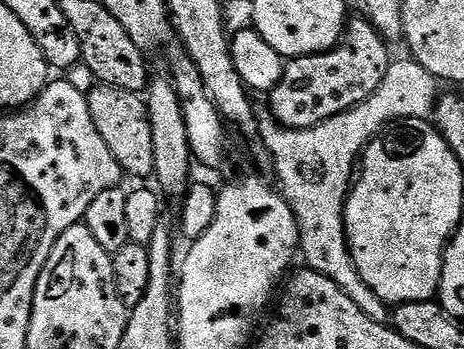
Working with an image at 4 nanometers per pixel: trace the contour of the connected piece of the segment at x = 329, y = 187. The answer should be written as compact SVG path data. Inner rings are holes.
M394 59L390 63L387 74L383 74L383 82L379 82L379 90L375 90L371 98L343 114L335 114L335 118L327 118L327 122L319 122L319 126L303 130L284 128L272 112L257 113L259 140L265 143L262 144L264 151L269 153L271 172L277 175L281 183L279 191L297 219L299 256L305 259L304 267L323 274L323 278L331 278L367 318L380 324L390 323L391 308L359 278L359 270L349 252L349 240L345 237L345 202L365 147L398 120L429 120L437 107L439 81L423 70L419 62L404 59Z

